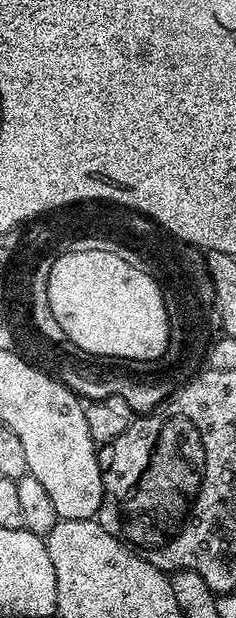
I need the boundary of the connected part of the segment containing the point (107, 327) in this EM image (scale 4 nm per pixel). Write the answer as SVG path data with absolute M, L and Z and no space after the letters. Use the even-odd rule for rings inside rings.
M86 245L83 251L69 249L52 265L48 277L48 301L51 311L59 322L58 329L74 335L78 343L86 350L87 356L107 356L113 360L158 359L167 354L169 345L169 317L162 299L159 280L149 270L134 268L108 252L102 245Z

